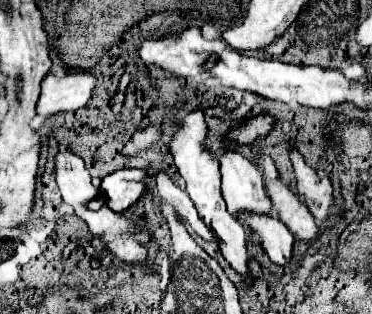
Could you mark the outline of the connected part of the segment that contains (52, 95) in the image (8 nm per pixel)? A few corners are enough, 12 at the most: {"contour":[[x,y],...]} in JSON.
{"contour":[[85,70],[49,72],[37,114],[83,108],[97,84]]}

